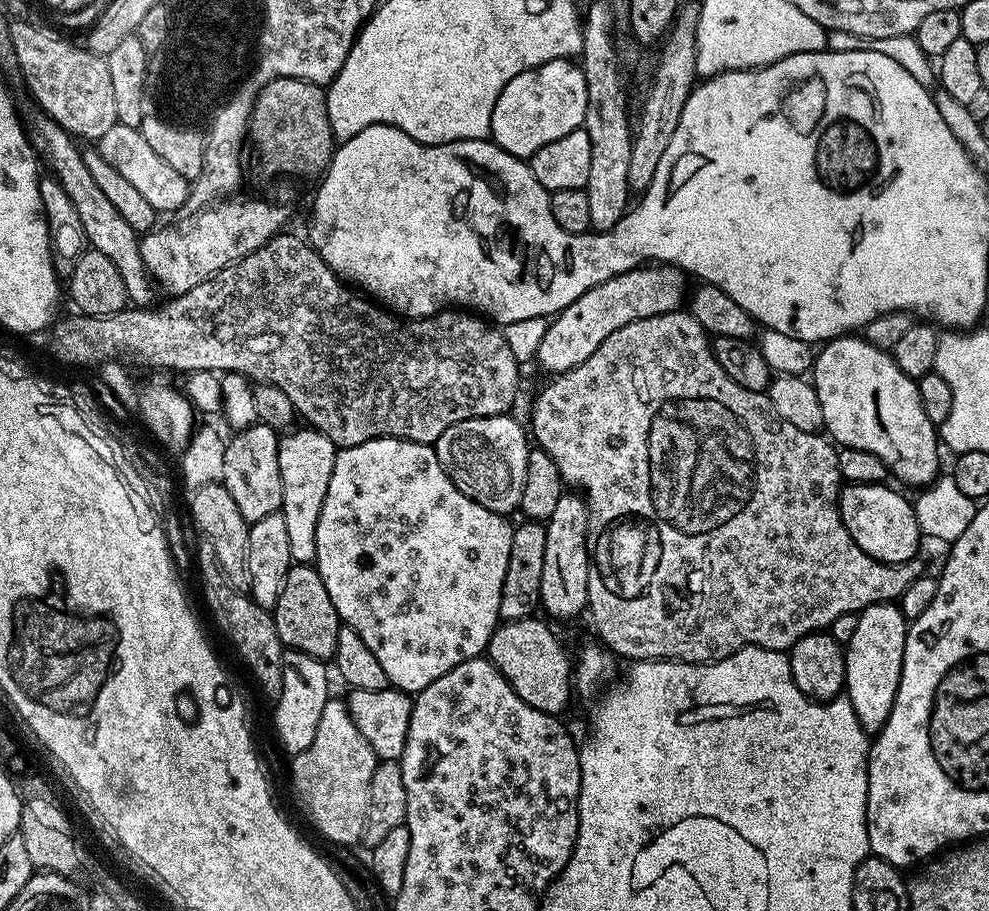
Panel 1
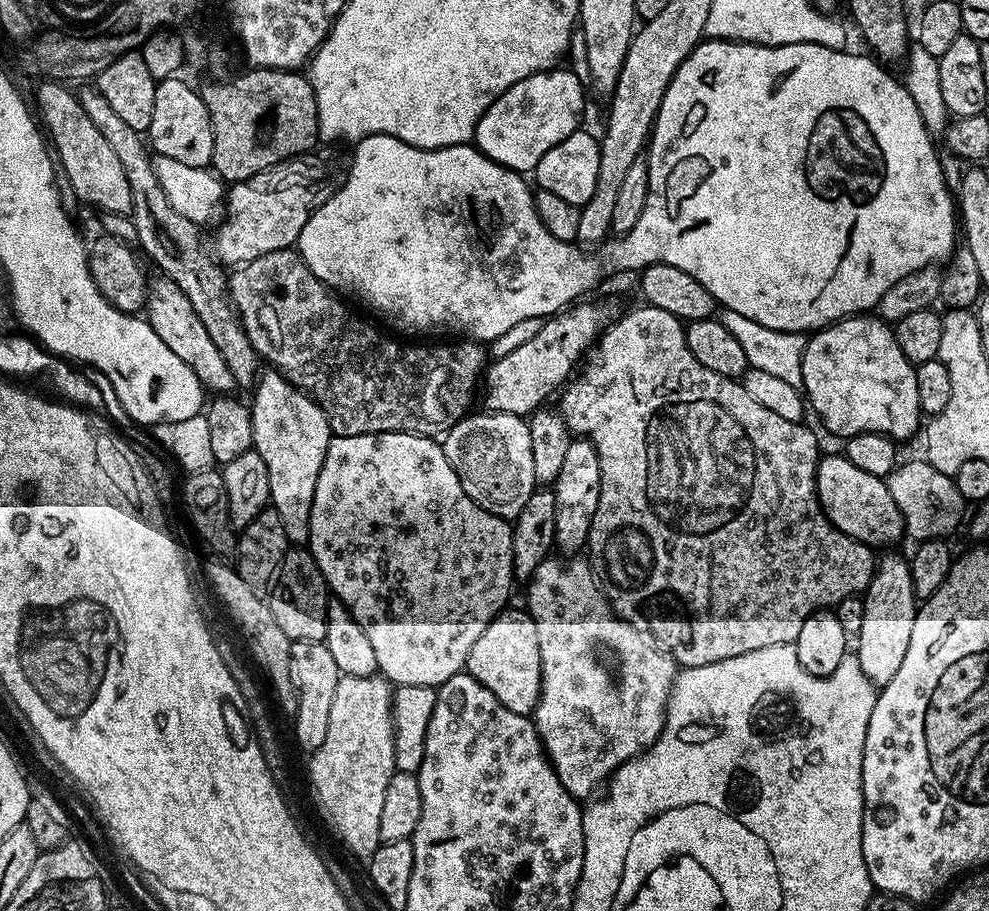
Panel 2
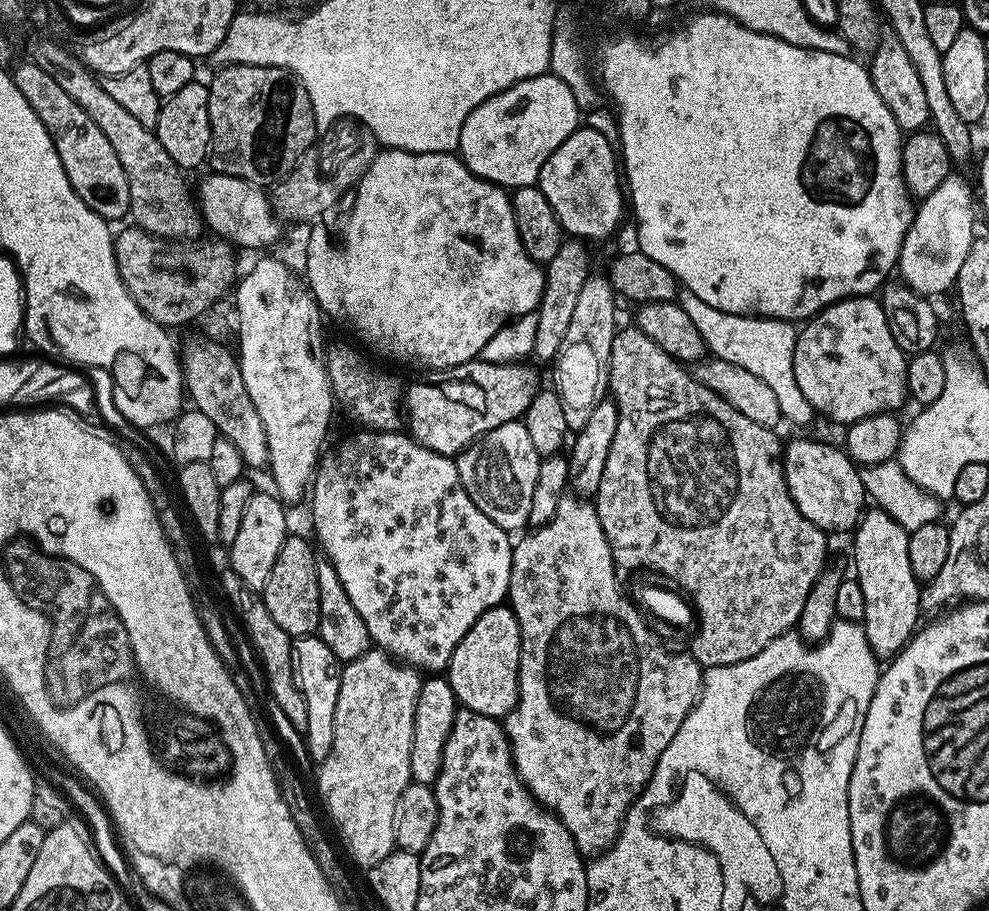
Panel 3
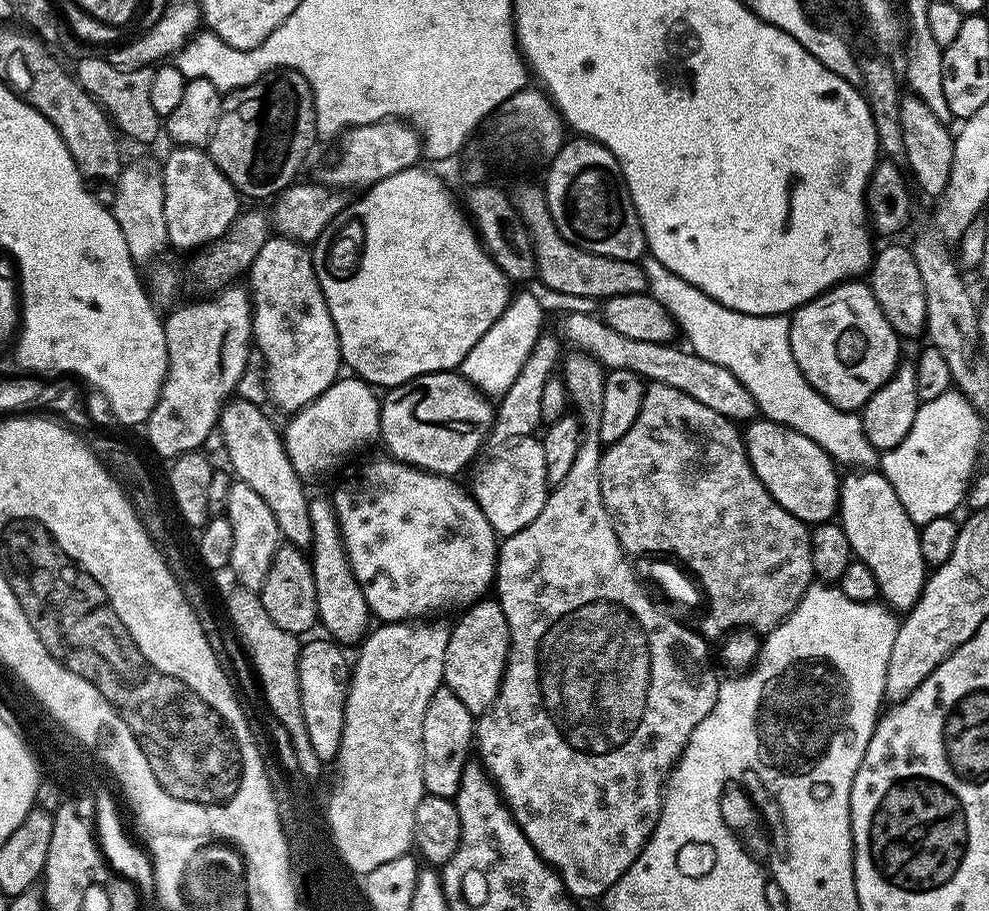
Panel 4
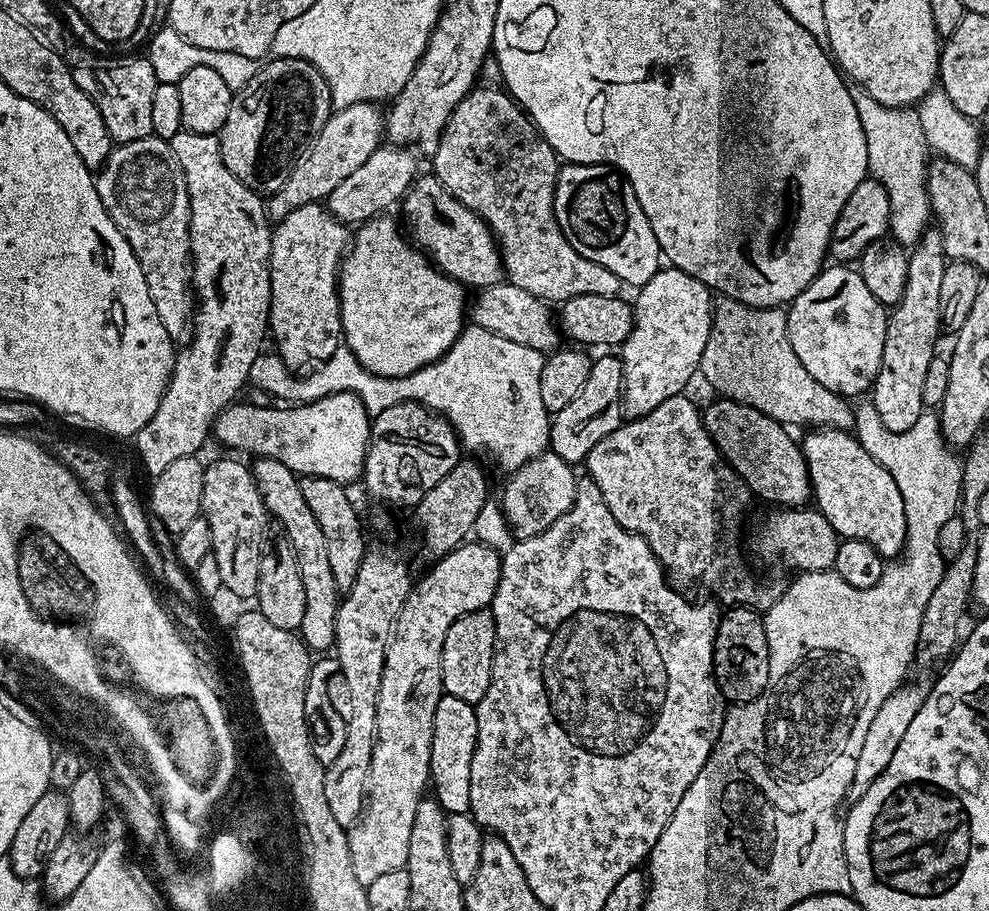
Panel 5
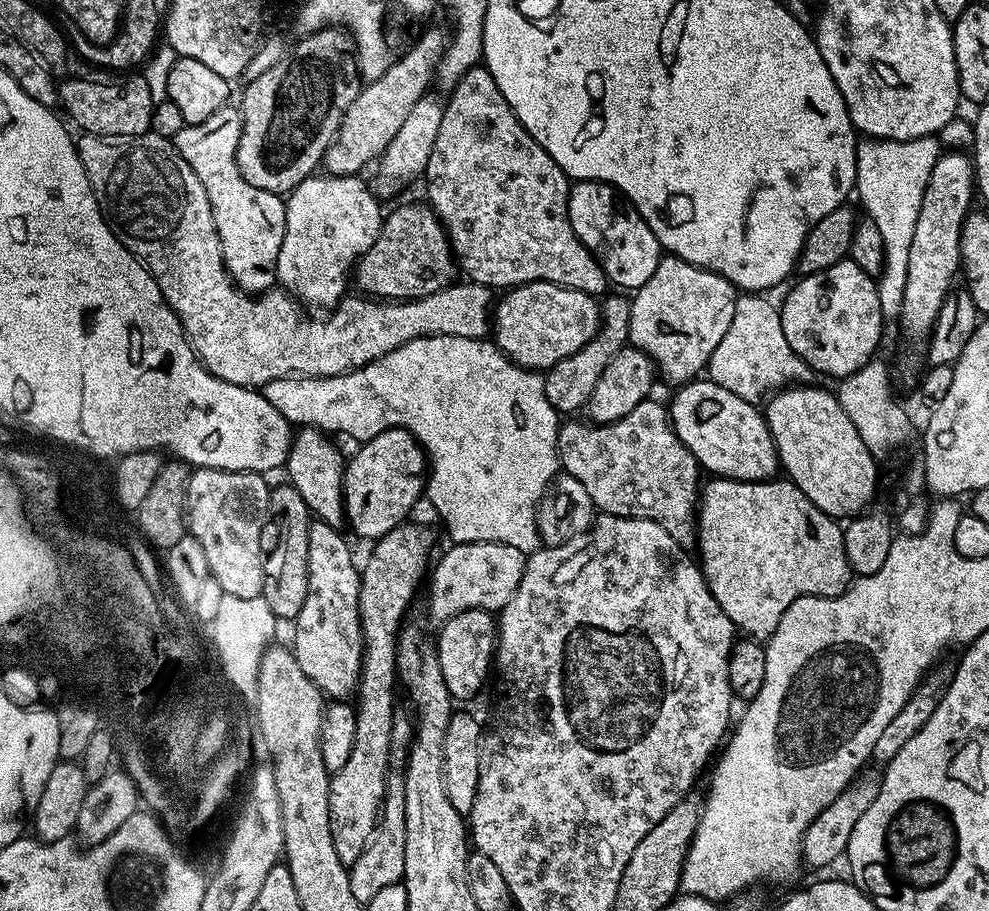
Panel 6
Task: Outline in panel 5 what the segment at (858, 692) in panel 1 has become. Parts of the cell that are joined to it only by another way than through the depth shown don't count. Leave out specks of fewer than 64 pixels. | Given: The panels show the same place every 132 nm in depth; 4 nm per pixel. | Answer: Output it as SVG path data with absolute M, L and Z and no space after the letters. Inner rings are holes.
M819 427L802 440L806 466L812 483L815 507L830 522L836 535L845 540L861 540L885 558L903 553L906 534L906 506L898 494L898 482L873 456L866 454L863 443L843 428Z

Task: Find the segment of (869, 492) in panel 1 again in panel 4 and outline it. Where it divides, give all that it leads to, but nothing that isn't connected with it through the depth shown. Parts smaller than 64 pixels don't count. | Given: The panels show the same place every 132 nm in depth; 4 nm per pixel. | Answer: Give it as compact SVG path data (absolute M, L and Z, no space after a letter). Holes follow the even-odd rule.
M763 418L752 420L742 435L754 474L790 514L809 526L827 524L837 515L842 476L836 461L829 458L818 442L810 442L806 434Z

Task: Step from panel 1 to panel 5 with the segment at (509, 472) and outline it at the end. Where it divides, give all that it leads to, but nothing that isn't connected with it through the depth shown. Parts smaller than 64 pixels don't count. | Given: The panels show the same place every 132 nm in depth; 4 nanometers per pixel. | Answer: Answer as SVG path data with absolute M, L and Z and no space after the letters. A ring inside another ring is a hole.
M545 450L507 477L504 497L499 497L498 503L504 510L513 537L525 540L534 534L542 534L542 530L556 522L574 504L578 476L572 472L575 472L573 465L558 458L558 454Z

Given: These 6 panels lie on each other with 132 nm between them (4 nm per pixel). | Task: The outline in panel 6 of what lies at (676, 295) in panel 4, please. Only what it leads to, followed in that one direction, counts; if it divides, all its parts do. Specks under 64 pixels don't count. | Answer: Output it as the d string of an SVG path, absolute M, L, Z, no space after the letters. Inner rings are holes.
M744 294L737 299L734 306L734 322L730 322L730 330L726 330L726 338L718 342L718 350L708 359L707 379L718 386L730 390L730 394L738 394L743 400L759 401L763 392L783 389L795 382L800 386L813 383L814 373L806 361L798 358L786 342L784 317L781 309L768 301L764 294Z

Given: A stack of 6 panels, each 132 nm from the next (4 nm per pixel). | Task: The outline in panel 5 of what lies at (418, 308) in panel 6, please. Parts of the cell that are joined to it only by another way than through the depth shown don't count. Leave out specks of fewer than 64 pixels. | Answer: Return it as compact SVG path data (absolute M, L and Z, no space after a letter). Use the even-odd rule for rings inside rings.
M154 135L138 138L134 142L116 144L110 158L101 166L94 176L98 198L106 206L106 214L118 226L122 238L130 242L138 266L146 278L150 298L154 301L154 310L158 310L158 319L166 329L166 334L174 342L184 342L190 336L190 321L194 316L194 293L191 286L192 251L190 250L190 198L186 190L186 178L174 150L167 140L160 140ZM507 280L479 289L475 296L477 297L473 304L471 301L468 312L471 323L545 354L551 354L561 347L562 334L553 313L552 316L550 314L549 308L551 307L545 301L535 298L534 295L519 289Z

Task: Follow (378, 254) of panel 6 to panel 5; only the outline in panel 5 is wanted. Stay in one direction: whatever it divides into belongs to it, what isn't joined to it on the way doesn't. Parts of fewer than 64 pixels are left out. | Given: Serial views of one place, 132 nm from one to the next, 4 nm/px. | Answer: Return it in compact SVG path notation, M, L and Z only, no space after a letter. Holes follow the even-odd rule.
M434 174L427 175L417 175L402 201L404 216L408 219L406 232L411 243L423 250L441 272L469 289L484 289L503 281L505 274L500 247L496 245L487 222L474 214L470 206L462 206L462 202L458 202L458 198L454 198Z

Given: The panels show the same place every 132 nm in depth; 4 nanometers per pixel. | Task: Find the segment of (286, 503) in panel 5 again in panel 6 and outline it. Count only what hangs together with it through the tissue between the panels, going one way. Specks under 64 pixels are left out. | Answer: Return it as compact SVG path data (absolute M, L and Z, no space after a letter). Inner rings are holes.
M313 519L308 539L310 583L306 585L306 602L294 621L296 637L290 641L302 674L306 674L325 697L336 702L355 693L364 657L364 635L358 614L361 569L352 565L352 548L344 541L344 534L339 528Z

